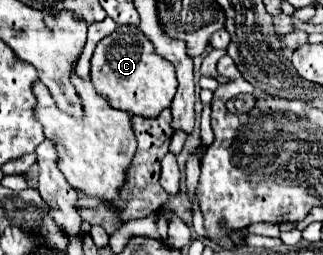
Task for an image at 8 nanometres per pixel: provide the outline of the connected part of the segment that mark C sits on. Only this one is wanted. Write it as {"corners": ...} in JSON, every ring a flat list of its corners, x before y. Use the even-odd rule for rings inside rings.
{"corners":[[118,26,110,36,102,38,92,56,92,84,114,108,138,116,156,116,164,106,172,104,176,94,176,76,168,60,160,58,152,42,138,26]]}

